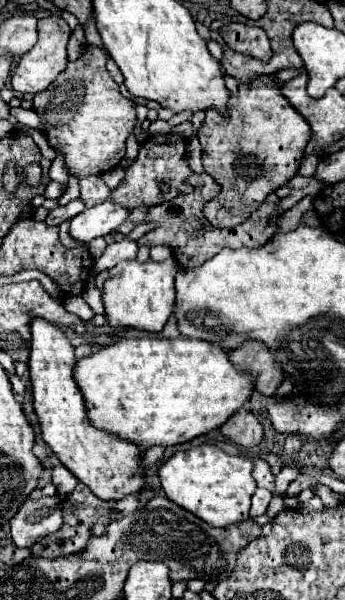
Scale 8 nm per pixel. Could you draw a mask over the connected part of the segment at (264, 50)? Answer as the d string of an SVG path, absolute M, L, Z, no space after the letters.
M235 22L235 24L225 24L219 32L231 50L241 52L241 54L249 54L249 56L259 58L259 60L271 58L269 38L267 38L263 28Z

